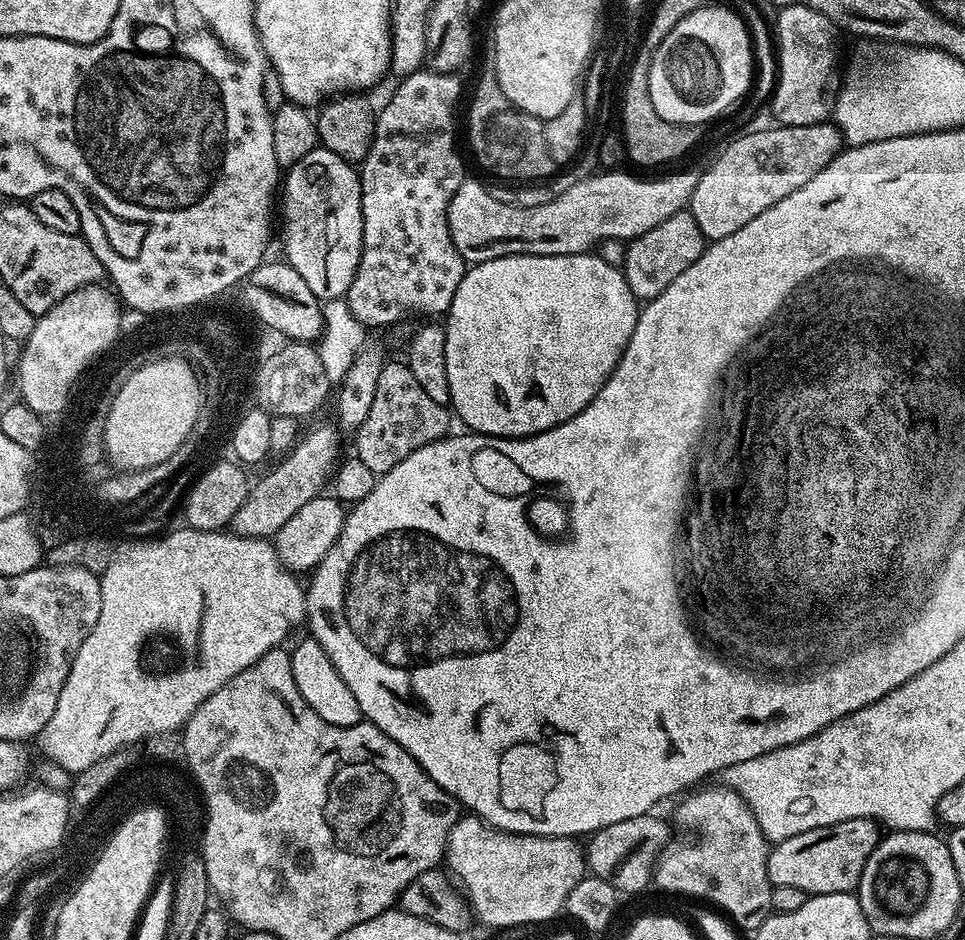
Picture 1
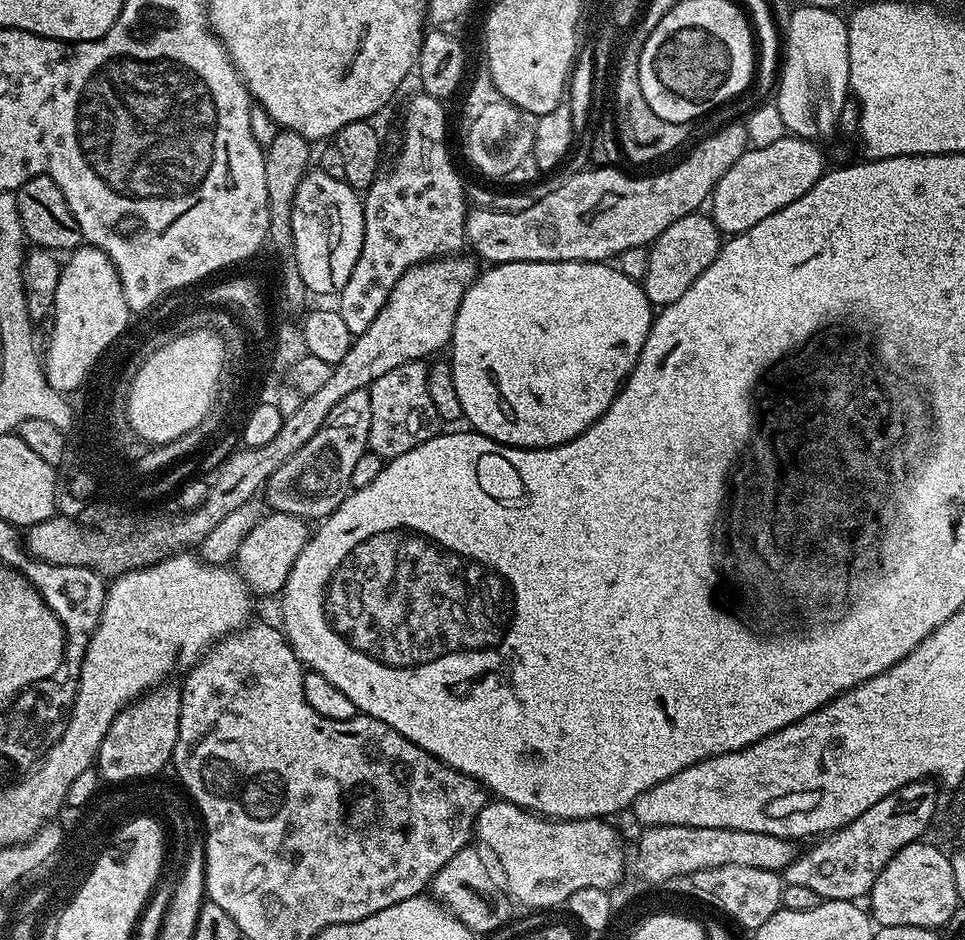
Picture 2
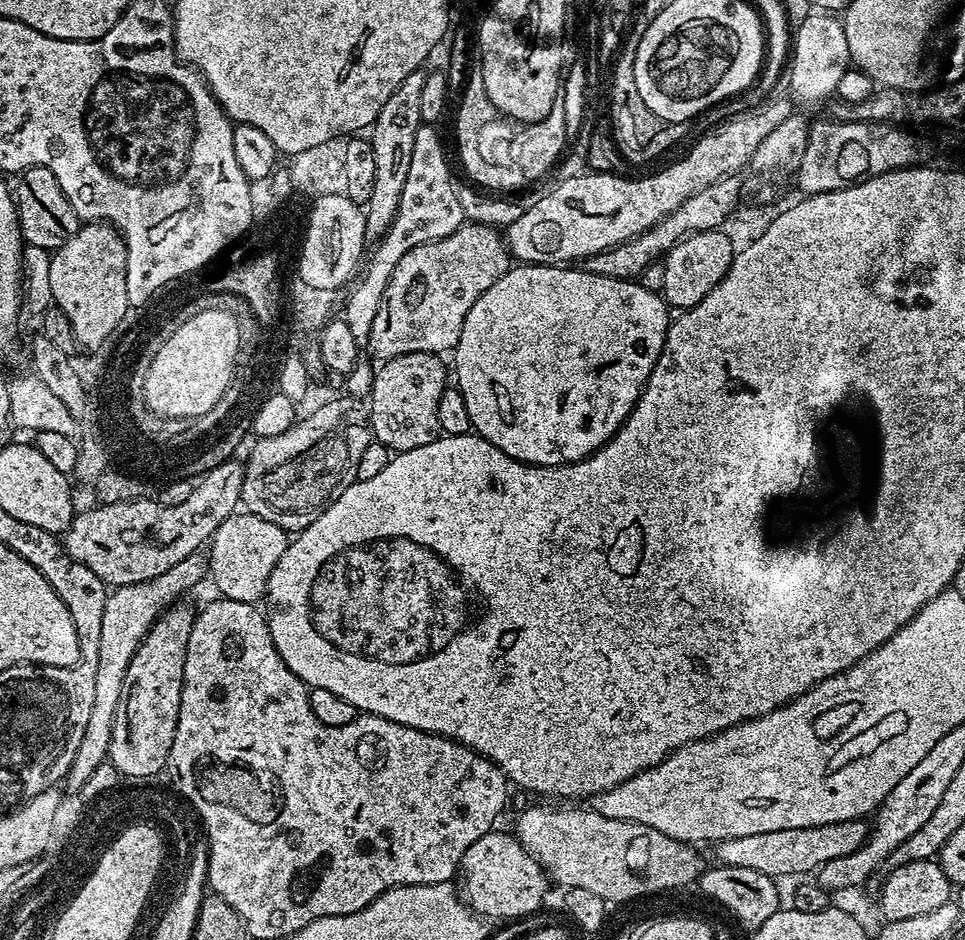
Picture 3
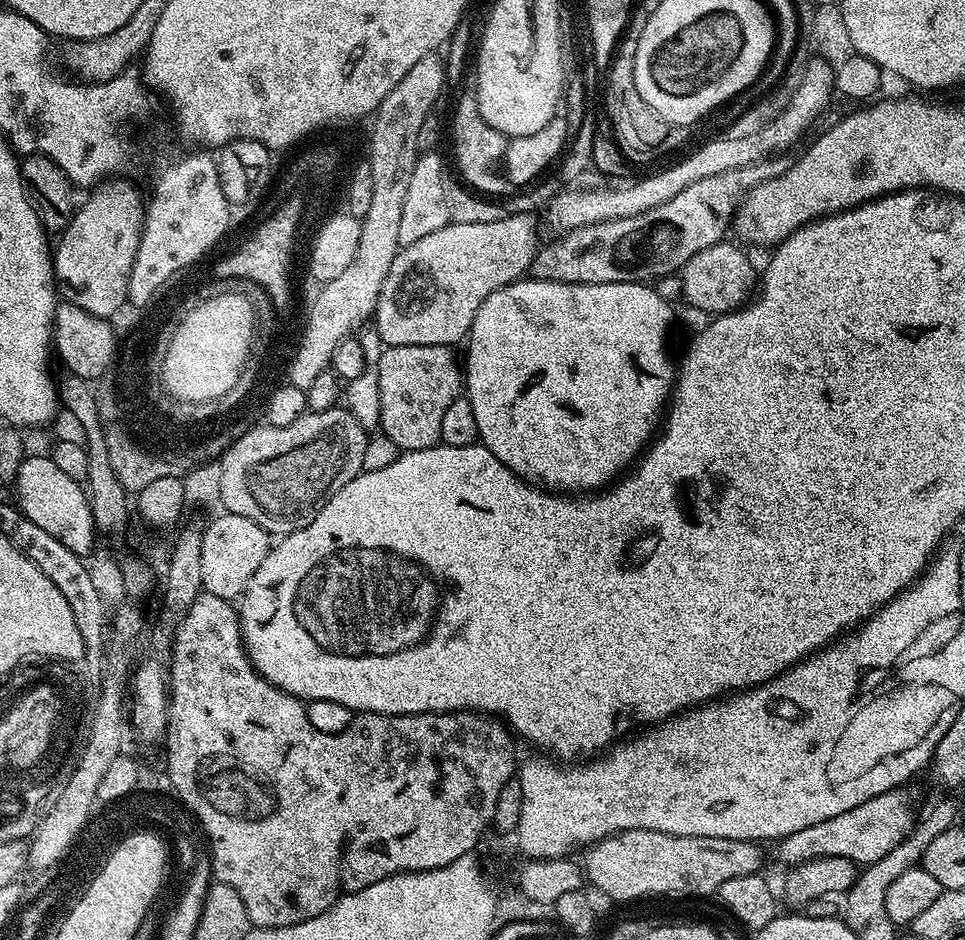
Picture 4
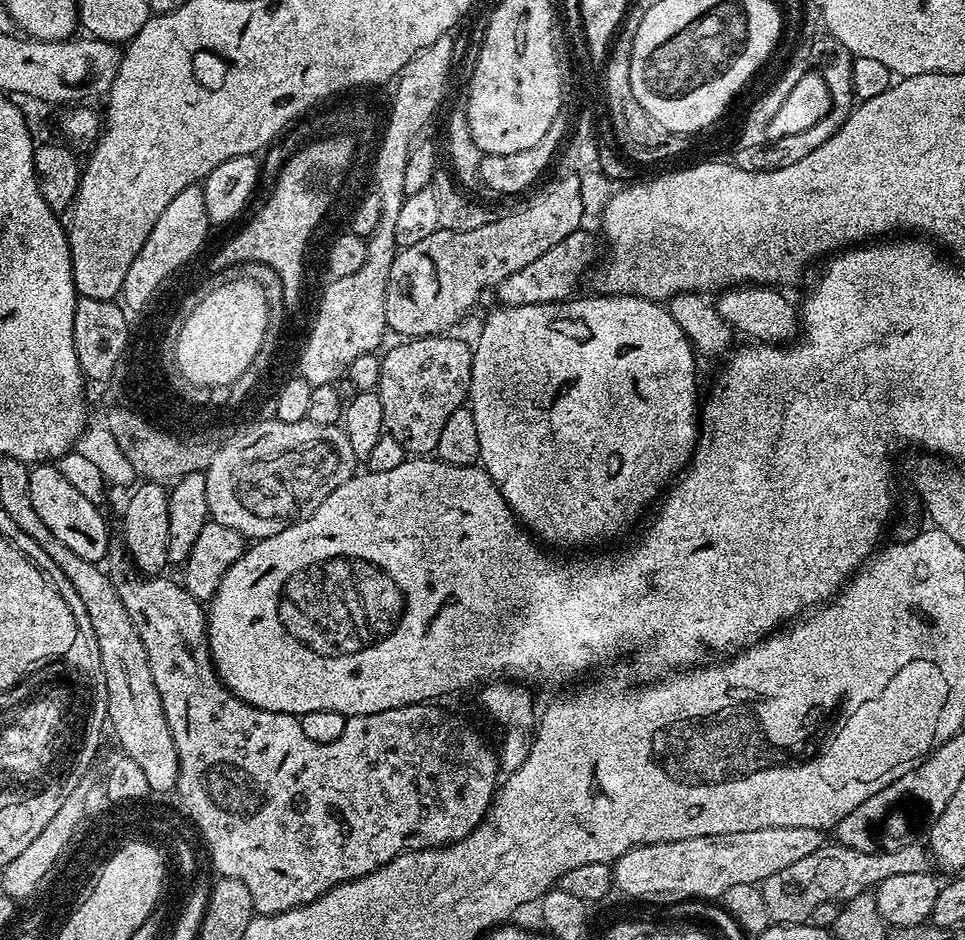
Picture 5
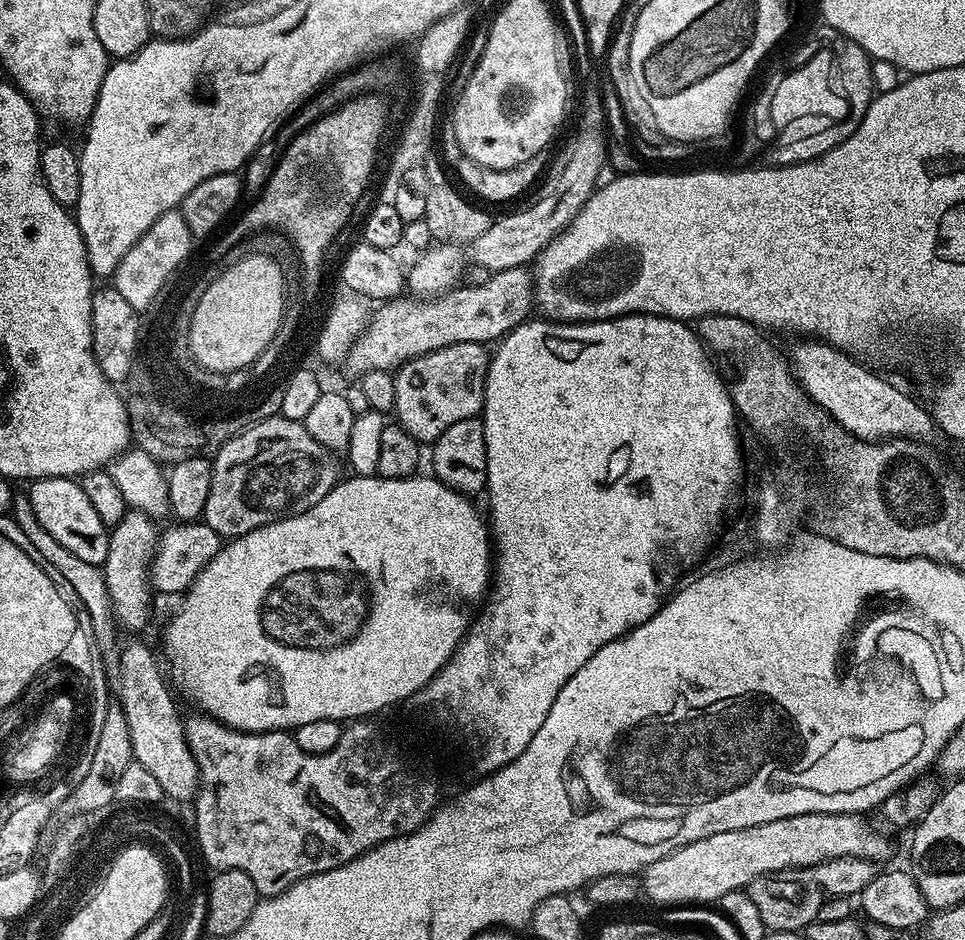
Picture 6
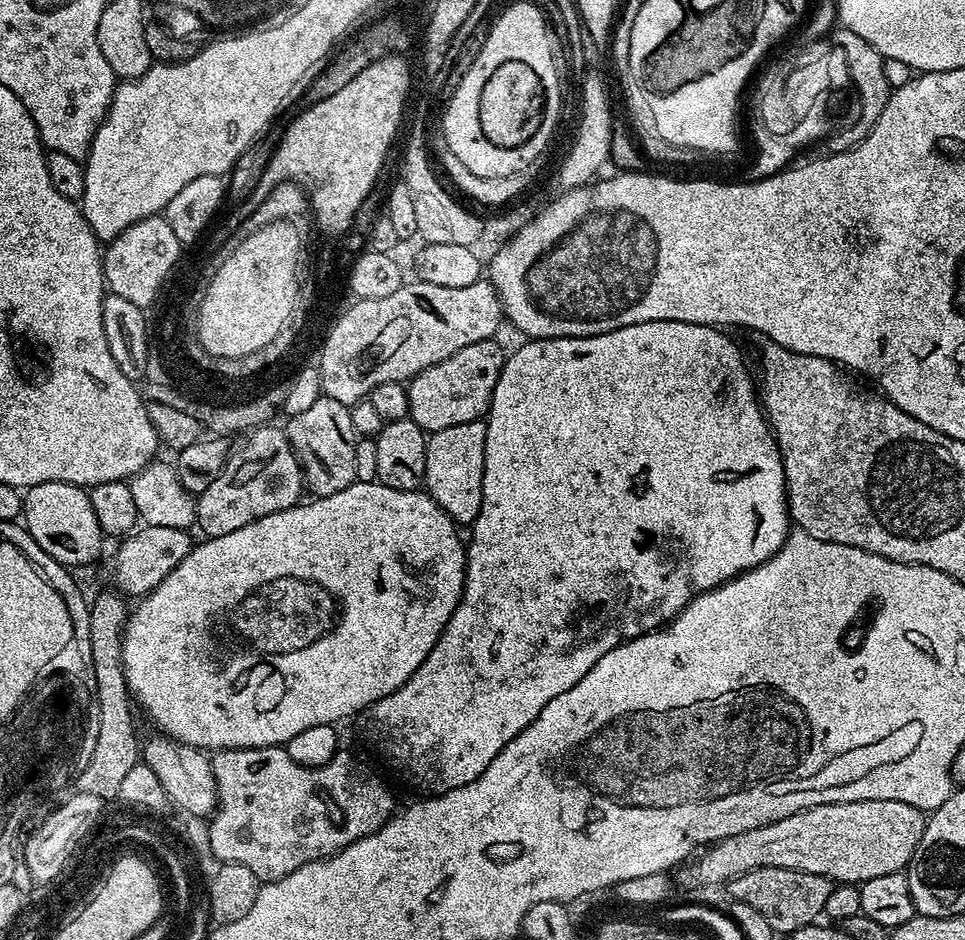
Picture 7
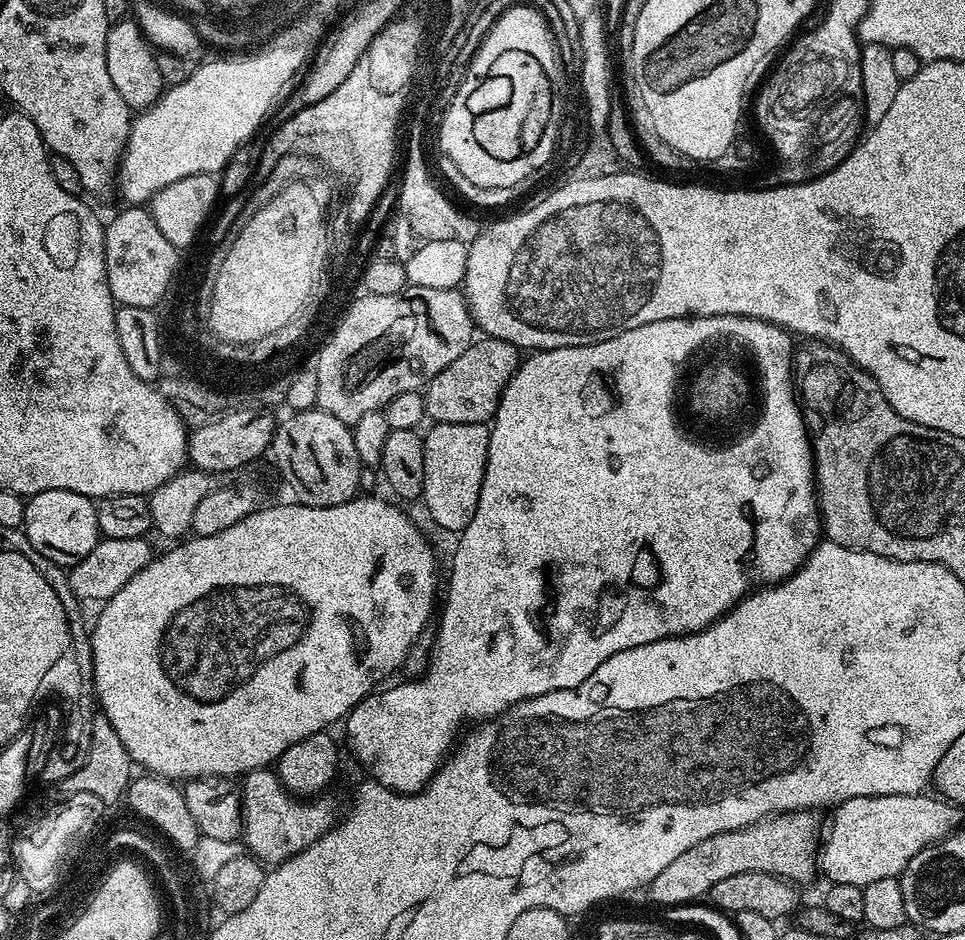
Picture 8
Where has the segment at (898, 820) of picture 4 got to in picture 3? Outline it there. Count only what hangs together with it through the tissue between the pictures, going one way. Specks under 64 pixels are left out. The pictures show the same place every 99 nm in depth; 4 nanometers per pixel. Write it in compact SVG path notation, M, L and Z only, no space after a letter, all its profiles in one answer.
M867 819L830 822L826 826L806 826L798 830L770 830L770 834L746 834L746 838L726 838L715 841L716 856L725 868L758 870L773 878L815 873L834 858L846 858L862 847L870 835Z

